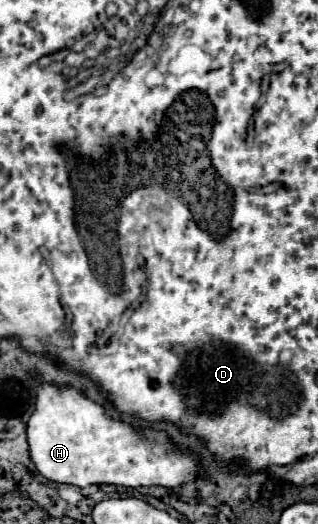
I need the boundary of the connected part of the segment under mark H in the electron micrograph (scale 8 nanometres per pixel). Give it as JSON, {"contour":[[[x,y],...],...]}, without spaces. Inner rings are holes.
{"contour":[[[39,384],[37,390],[39,390],[37,408],[35,408],[35,414],[27,422],[27,442],[29,442],[31,462],[35,464],[41,476],[53,482],[65,482],[65,484],[75,484],[75,486],[117,484],[117,486],[131,486],[131,488],[153,486],[153,484],[173,488],[197,476],[199,472],[197,462],[181,448],[175,448],[165,434],[153,432],[153,430],[135,432],[129,424],[121,420],[111,420],[109,416],[105,416],[105,410],[99,404],[93,404],[75,388]]]}

